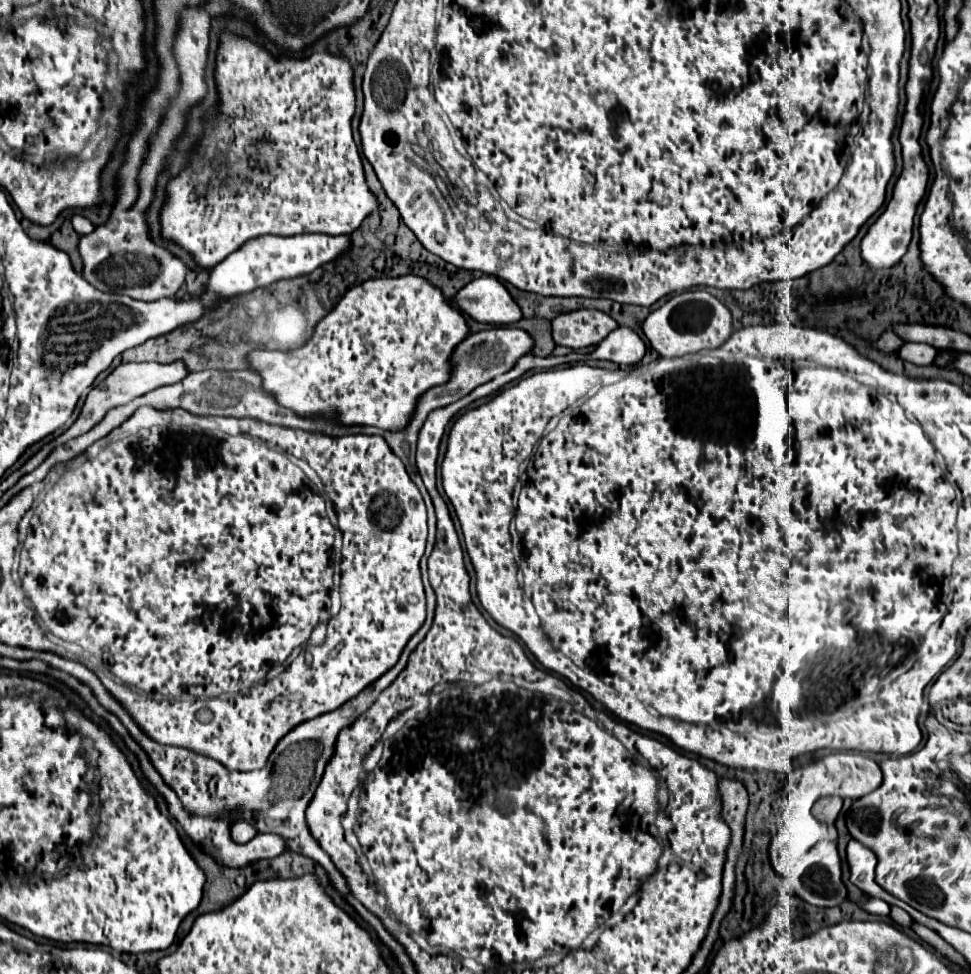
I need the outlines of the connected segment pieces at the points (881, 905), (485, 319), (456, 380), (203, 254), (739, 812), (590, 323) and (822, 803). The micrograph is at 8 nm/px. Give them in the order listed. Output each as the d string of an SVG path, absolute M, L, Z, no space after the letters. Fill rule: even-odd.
M866 897L866 901L862 903L862 909L872 913L872 915L878 915L886 917L890 913L890 905L884 903L882 899L876 899L876 897Z
M480 277L462 287L450 305L458 307L478 323L512 325L522 319L520 307L510 297L508 289L496 277Z
M496 327L496 329L486 329L486 331L478 331L474 335L468 335L454 351L452 351L452 369L450 369L450 381L446 381L444 385L436 385L432 389L428 389L428 393L424 393L424 397L420 397L420 405L416 407L416 417L408 423L408 429L402 429L400 433L386 433L380 429L380 435L388 441L388 445L392 447L392 451L404 461L406 469L408 469L408 475L418 483L422 495L424 495L424 501L426 501L426 507L432 505L430 501L430 495L418 475L418 469L416 469L416 461L414 461L414 455L416 455L416 439L418 439L418 431L426 419L426 415L436 409L436 407L444 407L444 405L450 405L454 401L458 401L460 397L468 395L472 389L476 389L478 385L494 379L496 375L500 373L506 373L514 363L516 359L520 359L522 355L526 355L530 349L532 349L532 337L522 331L522 329L516 329L516 327Z
M224 29L218 39L214 79L219 112L226 111L228 118L224 124L216 124L216 120L205 123L205 142L195 146L187 167L178 176L169 179L165 205L160 213L162 237L192 253L198 267L212 269L232 251L240 249L250 237L298 233L350 235L370 213L378 209L380 203L366 185L360 153L352 139L352 117L356 109L354 73L352 65L348 65L340 53L324 49L304 59L292 55L272 55L264 45ZM226 153L230 159L228 173L236 177L241 185L236 188L236 193L228 185L222 185L218 189L204 191L204 197L200 197L200 189L210 181L210 160L214 158L212 163L224 163ZM262 166L269 170L262 171L259 169Z
M722 779L720 789L722 789L722 803L724 803L726 817L728 817L728 825L732 829L730 845L738 845L740 849L744 843L744 821L746 821L746 811L750 803L748 791L736 779Z
M578 309L572 313L562 313L552 321L552 339L556 345L570 349L580 349L588 345L598 345L618 323L596 309Z
M820 797L814 807L812 807L812 813L816 819L820 821L826 821L826 823L834 823L838 813L840 813L840 807L842 807L842 799L840 797Z

